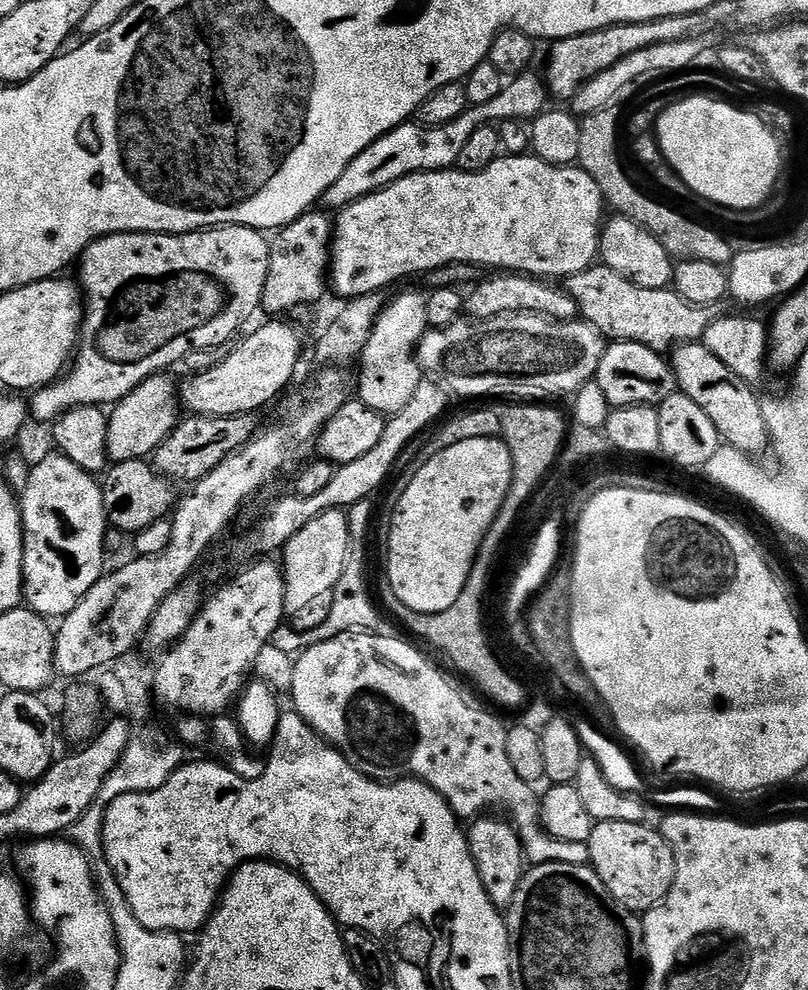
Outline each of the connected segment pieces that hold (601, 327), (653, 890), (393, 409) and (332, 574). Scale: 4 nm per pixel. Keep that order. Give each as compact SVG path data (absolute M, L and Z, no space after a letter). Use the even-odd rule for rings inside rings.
M603 262L584 272L567 277L566 291L574 298L579 315L593 324L609 341L638 342L661 354L671 353L677 346L703 341L708 327L717 319L715 307L707 308L686 302L671 287L643 288L622 274L614 274Z
M601 820L601 824L600 821L593 823L586 843L590 867L596 871L598 878L602 878L606 890L610 890L622 906L637 914L661 904L674 886L676 877L674 850L666 838L655 827L647 828L644 822L635 824L625 820Z
M423 291L404 292L393 304L383 305L363 350L364 365L360 368L358 399L370 406L370 410L381 414L395 414L410 402L422 379L422 369L413 349L427 331L429 326L426 322L426 296Z
M335 510L322 513L302 530L294 534L282 549L282 567L286 582L285 613L304 612L315 600L326 597L336 588L342 577L348 550L347 511Z

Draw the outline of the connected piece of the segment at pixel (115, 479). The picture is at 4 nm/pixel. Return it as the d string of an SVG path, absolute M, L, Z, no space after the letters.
M147 459L112 464L102 476L102 502L109 525L115 531L135 534L165 519L178 503L178 495L172 488L175 488L173 481L160 475Z

